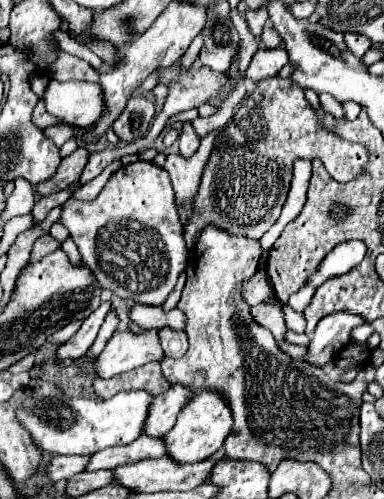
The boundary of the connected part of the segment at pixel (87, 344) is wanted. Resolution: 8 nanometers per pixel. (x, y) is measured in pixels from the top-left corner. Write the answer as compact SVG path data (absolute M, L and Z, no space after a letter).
M101 302L101 306L95 312L91 312L89 318L83 320L83 326L79 328L79 332L57 348L57 358L73 358L73 360L81 358L95 342L95 336L109 312L109 306L111 306L109 302Z

